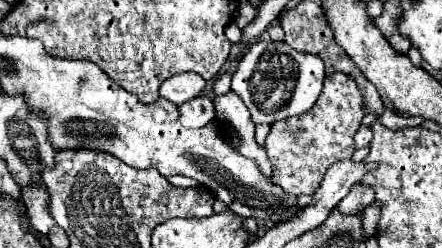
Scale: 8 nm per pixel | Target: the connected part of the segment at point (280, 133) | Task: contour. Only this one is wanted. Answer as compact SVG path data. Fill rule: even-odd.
M344 73L326 75L324 89L308 113L270 125L264 147L272 163L272 181L286 193L312 195L324 179L326 169L336 161L350 159L356 151L354 133L364 115L364 97L360 95L356 81Z

